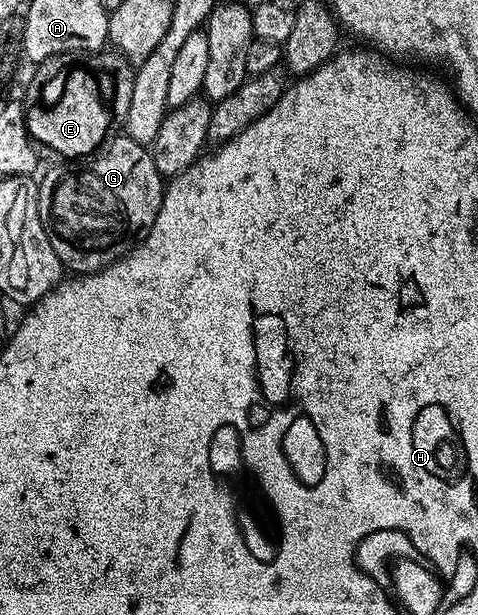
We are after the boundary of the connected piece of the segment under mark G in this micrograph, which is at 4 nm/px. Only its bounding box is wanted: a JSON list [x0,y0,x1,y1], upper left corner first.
[38,136,165,275]

